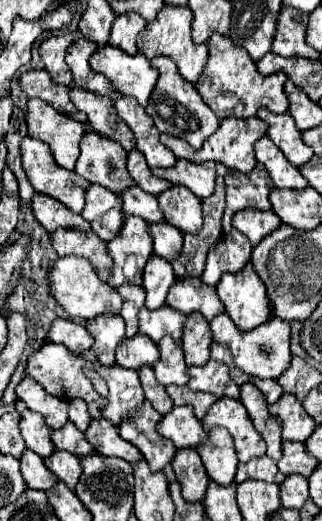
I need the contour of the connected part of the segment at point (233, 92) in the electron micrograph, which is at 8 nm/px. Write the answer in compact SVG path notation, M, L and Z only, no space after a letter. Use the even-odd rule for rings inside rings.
M213 33L213 37L207 41L209 45L209 61L195 83L195 89L203 97L203 101L213 109L213 113L223 117L237 117L237 119L249 119L253 117L261 107L271 109L273 113L287 113L287 95L283 91L283 83L287 79L285 73L273 73L273 75L259 75L253 59L245 49L235 45L229 37Z

